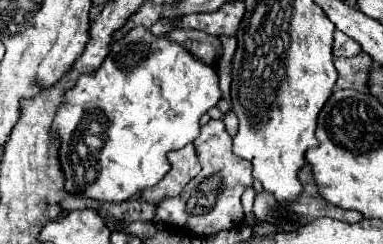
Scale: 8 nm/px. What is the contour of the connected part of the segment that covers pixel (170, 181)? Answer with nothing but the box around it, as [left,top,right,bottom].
[147,143,199,205]

